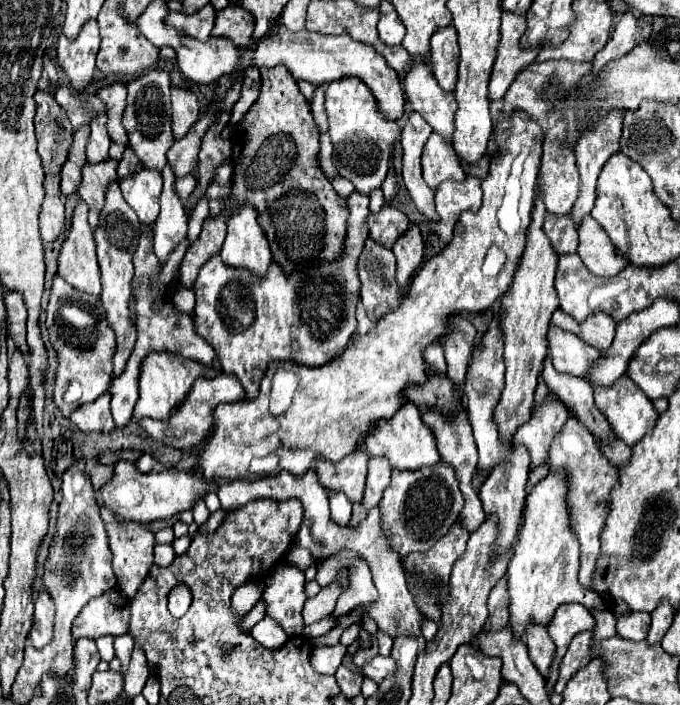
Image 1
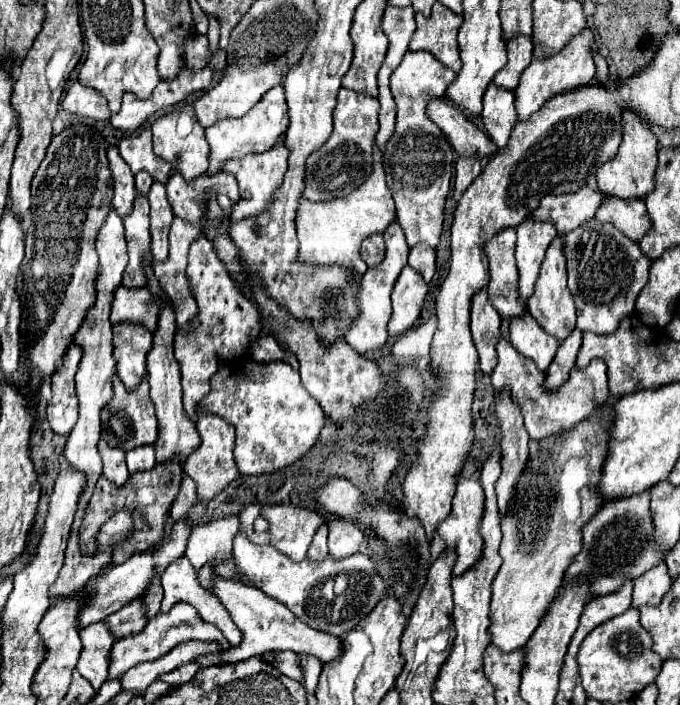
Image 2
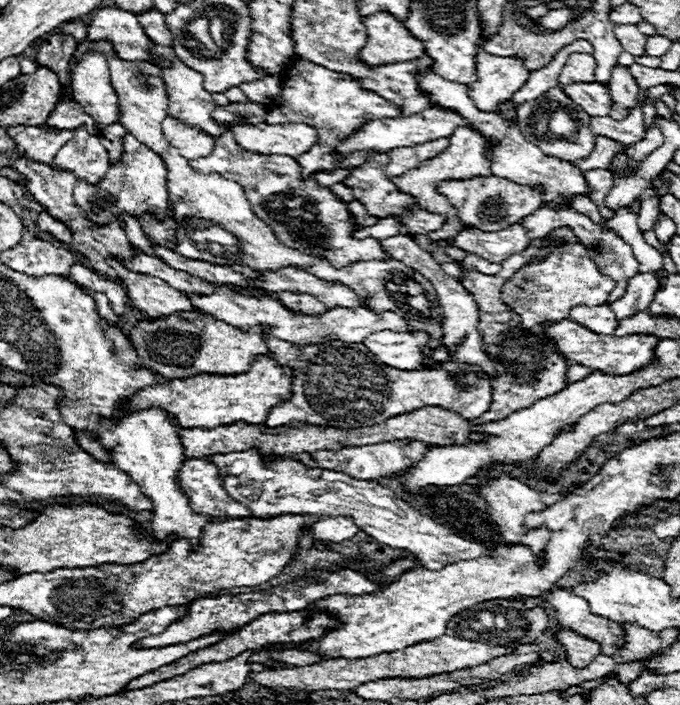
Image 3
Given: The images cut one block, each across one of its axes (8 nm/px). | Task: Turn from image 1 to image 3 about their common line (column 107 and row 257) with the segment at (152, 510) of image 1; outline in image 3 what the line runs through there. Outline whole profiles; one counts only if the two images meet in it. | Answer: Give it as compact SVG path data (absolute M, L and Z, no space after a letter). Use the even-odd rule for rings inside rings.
M514 224L498 232L464 228L458 236L452 238L452 246L466 250L468 254L478 254L488 262L502 262L510 254L526 250L528 244L530 244L530 238L522 224Z

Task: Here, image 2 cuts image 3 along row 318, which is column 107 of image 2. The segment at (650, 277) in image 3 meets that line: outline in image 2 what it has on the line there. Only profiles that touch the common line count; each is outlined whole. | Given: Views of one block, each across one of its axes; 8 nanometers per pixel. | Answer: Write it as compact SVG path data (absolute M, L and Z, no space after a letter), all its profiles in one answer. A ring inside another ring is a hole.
M142 598L132 600L130 604L126 604L122 610L110 614L106 618L106 622L110 624L110 630L116 634L116 638L126 638L130 634L136 634L138 630L142 630L148 622L146 616L146 606L142 604Z

